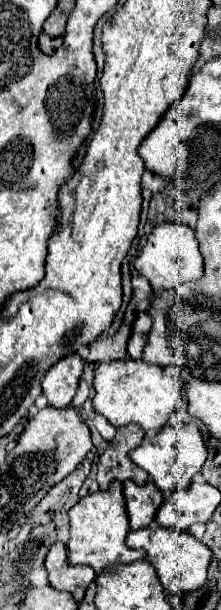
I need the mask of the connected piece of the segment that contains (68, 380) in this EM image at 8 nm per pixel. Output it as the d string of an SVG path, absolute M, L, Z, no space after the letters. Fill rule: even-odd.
M65 356L55 366L51 366L41 382L47 404L53 408L67 408L77 392L79 378L83 374L83 360L75 356Z

